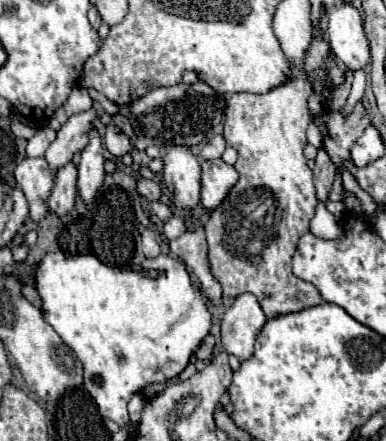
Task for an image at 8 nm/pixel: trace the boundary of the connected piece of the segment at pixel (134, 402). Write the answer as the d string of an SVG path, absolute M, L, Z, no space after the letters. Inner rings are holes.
M141 393L135 394L132 399L130 399L130 403L128 403L128 413L130 413L130 423L132 425L136 425L140 421L140 413L142 413L142 409L144 409L144 403L146 403L146 399Z

